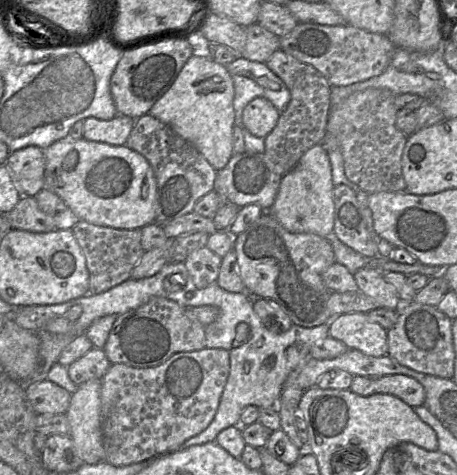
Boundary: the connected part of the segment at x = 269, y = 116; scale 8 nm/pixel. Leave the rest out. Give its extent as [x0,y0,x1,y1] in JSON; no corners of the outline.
[242,97,280,138]

